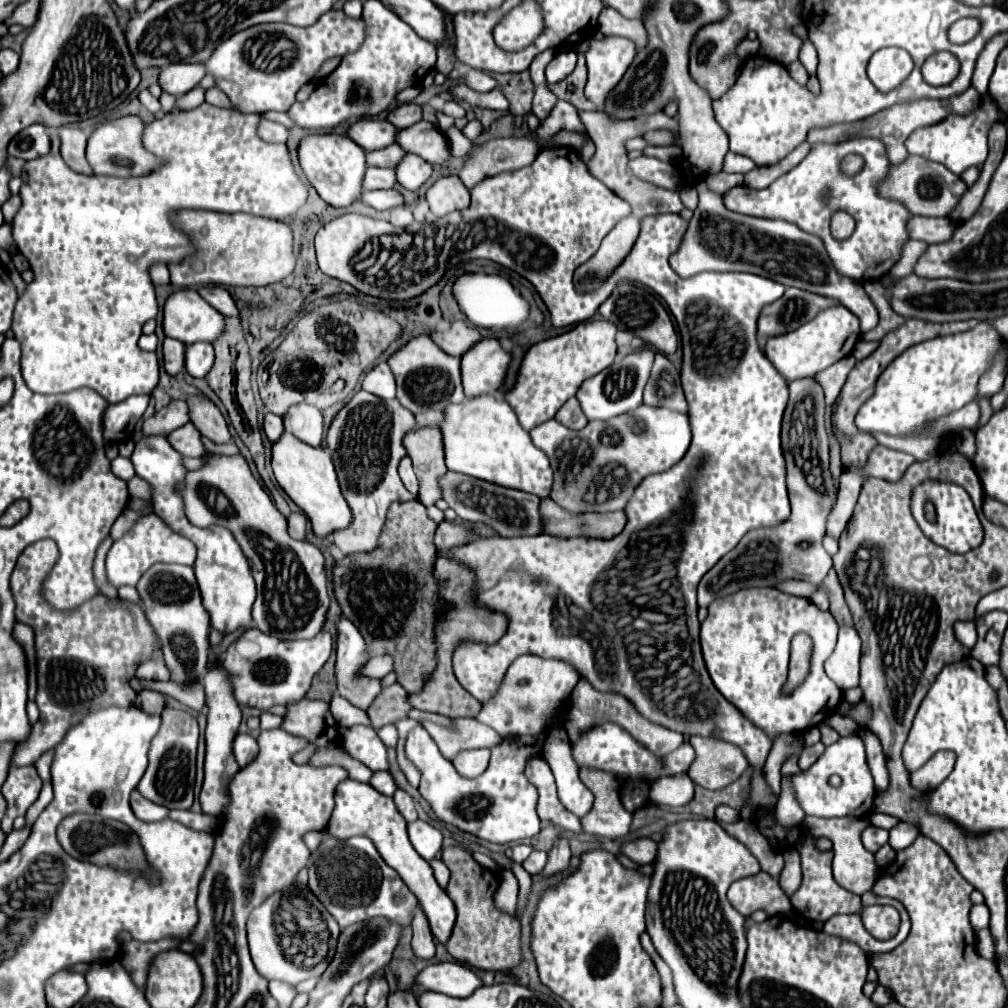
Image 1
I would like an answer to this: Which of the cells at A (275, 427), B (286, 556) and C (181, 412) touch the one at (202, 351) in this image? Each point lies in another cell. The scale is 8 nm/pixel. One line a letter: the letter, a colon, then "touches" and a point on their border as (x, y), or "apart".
A: apart
B: apart
C: apart

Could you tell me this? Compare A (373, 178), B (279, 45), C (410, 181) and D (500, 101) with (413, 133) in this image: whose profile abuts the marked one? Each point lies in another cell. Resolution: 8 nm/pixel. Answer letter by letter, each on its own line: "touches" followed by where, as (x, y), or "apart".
A: apart
B: apart
C: touches (421, 157)
D: apart

